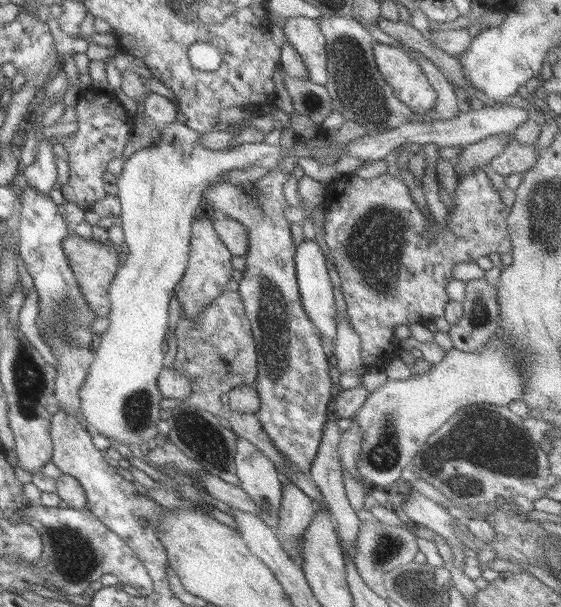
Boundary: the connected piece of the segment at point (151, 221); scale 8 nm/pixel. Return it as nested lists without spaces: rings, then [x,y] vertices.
[[[171,122],[165,128],[156,129],[153,142],[135,150],[122,163],[122,171],[116,177],[116,197],[120,206],[119,220],[123,244],[127,247],[124,265],[119,265],[107,289],[109,320],[107,329],[100,334],[100,342],[93,348],[93,360],[81,388],[79,388],[79,412],[92,433],[113,439],[122,445],[152,445],[159,434],[159,402],[163,398],[157,390],[157,375],[163,364],[163,342],[167,330],[167,303],[173,296],[173,288],[181,279],[186,267],[191,223],[201,213],[202,194],[214,184],[219,176],[230,170],[239,170],[251,166],[273,168],[284,156],[293,155],[293,146],[289,150],[278,145],[264,142],[241,143],[230,149],[207,150],[201,148],[199,135],[187,128],[184,123]]]

